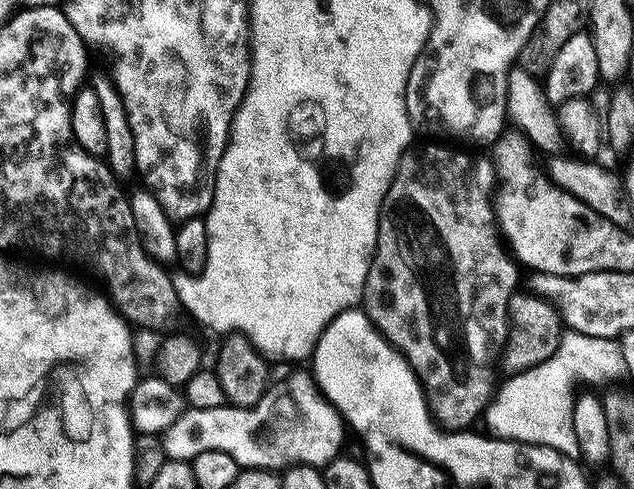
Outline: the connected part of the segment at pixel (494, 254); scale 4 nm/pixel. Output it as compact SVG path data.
M423 142L418 146L412 146L403 153L401 162L395 171L393 182L389 186L389 194L385 194L385 210L381 210L379 218L385 218L389 224L389 232L393 232L393 248L397 250L397 260L399 262L399 270L409 270L415 286L421 290L423 302L425 302L425 310L427 310L427 320L429 320L429 330L431 330L431 342L433 344L399 344L395 349L403 355L409 362L409 366L415 372L415 377L423 386L423 392L427 396L427 405L431 407L431 415L444 429L447 430L467 430L472 427L471 424L475 419L482 417L486 413L488 404L494 400L497 393L495 387L495 362L497 366L497 352L494 352L491 347L494 344L502 345L505 337L509 332L511 318L509 316L509 298L520 287L519 272L521 273L520 265L517 263L514 256L511 255L501 231L499 221L497 219L497 208L493 201L497 196L497 177L495 174L495 165L492 157L474 156L474 151L463 150L467 152L458 152L458 147L448 146L443 142Z

